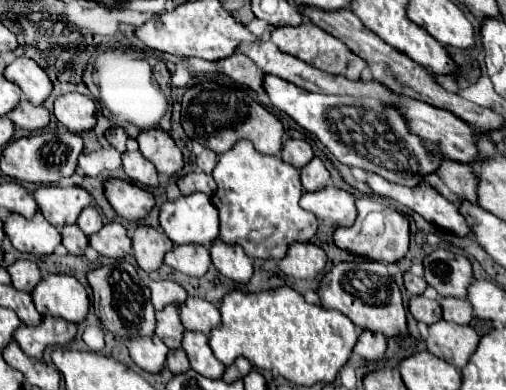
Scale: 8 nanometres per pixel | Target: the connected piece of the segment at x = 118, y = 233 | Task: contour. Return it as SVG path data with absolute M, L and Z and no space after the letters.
M105 221L103 229L89 235L89 245L99 255L113 257L113 259L121 259L131 253L131 239L129 239L125 227L117 221Z

